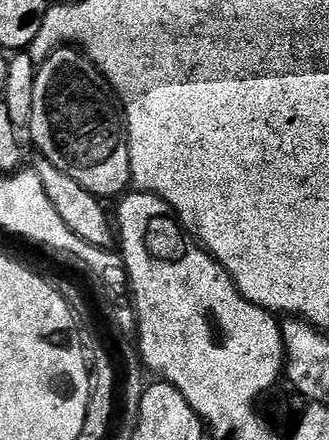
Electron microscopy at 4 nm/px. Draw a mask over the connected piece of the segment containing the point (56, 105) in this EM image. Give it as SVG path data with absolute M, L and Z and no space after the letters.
M74 45L57 47L45 62L38 64L33 85L33 117L29 134L42 158L53 161L61 173L69 173L69 177L73 177L81 189L93 193L98 199L118 200L132 186L123 104L111 88L111 82L95 68L80 48Z

